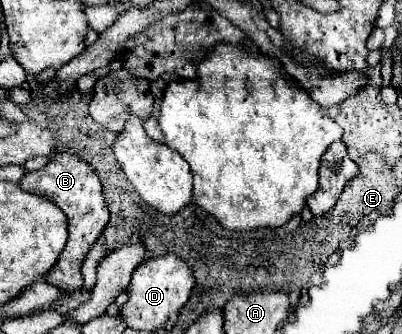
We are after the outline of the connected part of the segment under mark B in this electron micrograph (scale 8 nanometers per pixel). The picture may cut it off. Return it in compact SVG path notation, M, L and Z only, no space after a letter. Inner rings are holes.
M58 153L58 155L50 157L50 161L42 169L28 171L20 179L20 187L28 193L42 195L42 197L50 199L66 213L66 217L68 217L68 243L66 243L62 255L58 257L56 265L52 267L52 271L48 271L48 275L44 275L44 279L48 283L52 283L54 287L64 289L64 291L80 289L84 283L84 277L80 273L82 261L110 219L110 211L108 211L108 205L106 205L106 199L102 193L102 183L100 183L98 173L94 171L94 167L90 163L86 163L78 155Z

